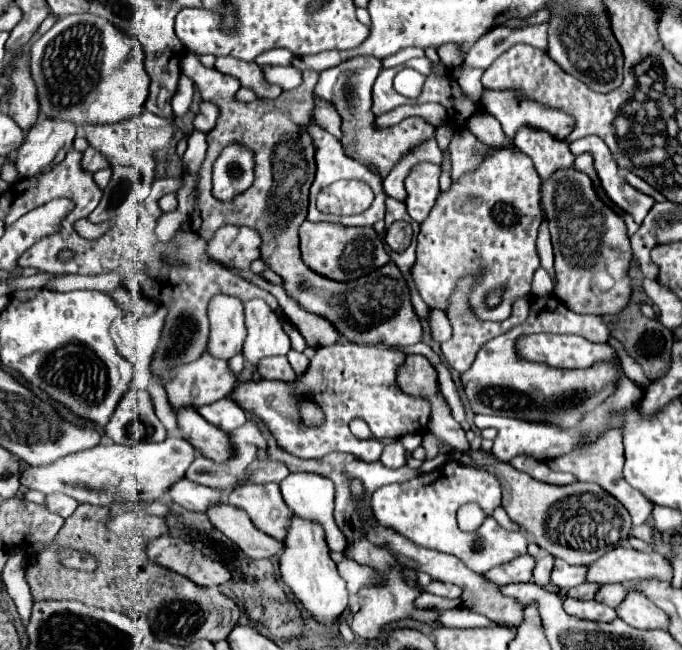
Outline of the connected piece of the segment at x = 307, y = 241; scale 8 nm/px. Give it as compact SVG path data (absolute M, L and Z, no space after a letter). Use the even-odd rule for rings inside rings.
M305 220L299 228L299 238L303 244L303 262L333 280L353 280L381 268L389 262L379 234L373 228L347 228L333 222L309 222Z

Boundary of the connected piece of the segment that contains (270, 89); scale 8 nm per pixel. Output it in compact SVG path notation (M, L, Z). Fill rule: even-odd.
M217 58L215 68L223 74L239 78L243 88L249 88L257 94L257 98L279 98L281 88L265 82L261 68L255 62L235 60L235 58Z

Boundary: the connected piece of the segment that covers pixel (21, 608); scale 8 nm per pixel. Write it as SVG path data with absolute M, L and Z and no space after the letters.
M23 555L23 557L9 559L3 568L3 572L1 572L1 578L7 586L9 596L15 600L15 606L17 606L17 612L19 612L23 624L29 622L31 606L33 606L31 592L29 592L29 586L25 582L25 568L27 568L27 564L25 564L25 555Z

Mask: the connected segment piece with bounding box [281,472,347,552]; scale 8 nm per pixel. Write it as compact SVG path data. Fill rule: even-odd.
M299 472L299 474L289 474L283 482L281 482L281 494L285 504L301 518L307 520L315 520L325 528L325 540L329 544L331 550L343 552L347 548L347 540L343 536L343 532L339 530L339 526L335 524L333 518L333 496L335 496L335 484L331 484L331 480L327 480L325 476L315 476L313 472Z

